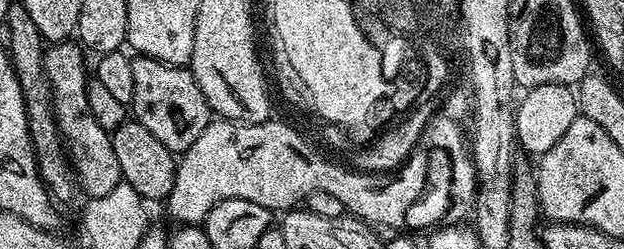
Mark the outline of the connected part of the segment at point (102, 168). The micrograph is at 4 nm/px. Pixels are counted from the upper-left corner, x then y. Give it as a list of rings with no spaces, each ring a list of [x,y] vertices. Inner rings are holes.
[[[73,41],[56,42],[44,50],[43,63],[45,71],[51,71],[50,75],[65,77],[67,73],[71,73],[69,75],[71,79],[75,75],[75,83],[69,83],[69,85],[65,85],[65,89],[63,87],[59,89],[59,101],[53,105],[53,113],[61,135],[67,140],[75,177],[77,175],[86,194],[85,197],[93,199],[107,195],[123,181],[123,178],[119,161],[115,158],[110,134],[101,128],[92,115],[83,114],[79,109],[79,105],[88,105],[88,103],[83,103],[83,101],[88,101],[88,99],[83,99],[83,90],[88,86],[89,77],[81,77],[82,71],[87,67],[79,67],[79,62],[84,59],[85,53],[80,44]],[[77,113],[81,116],[77,117]]]

